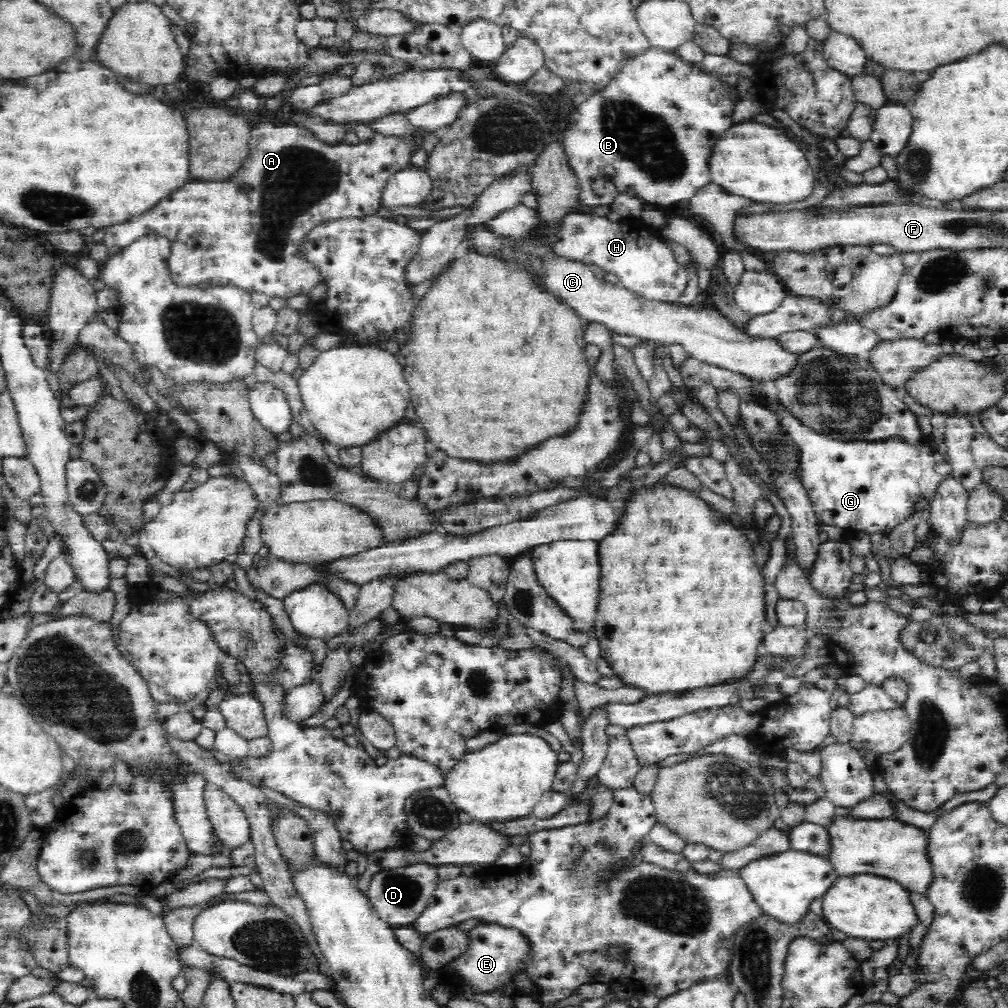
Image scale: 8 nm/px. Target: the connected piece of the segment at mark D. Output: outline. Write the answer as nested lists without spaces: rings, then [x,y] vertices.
[[[427,862],[382,869],[372,877],[367,897],[382,920],[393,927],[408,927],[424,912],[439,882],[437,865]]]

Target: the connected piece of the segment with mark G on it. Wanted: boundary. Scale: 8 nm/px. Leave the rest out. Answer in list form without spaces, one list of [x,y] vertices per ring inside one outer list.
[[[753,382],[753,388],[757,390],[757,394],[764,397],[767,407],[783,417],[785,432],[796,441],[796,445],[801,449],[799,476],[807,488],[808,496],[820,524],[831,524],[840,526],[840,528],[852,528],[852,530],[865,530],[870,534],[890,532],[898,522],[902,522],[912,512],[912,506],[919,495],[925,495],[931,499],[936,484],[940,482],[940,476],[944,476],[946,472],[951,470],[949,460],[930,451],[932,448],[927,444],[920,446],[920,448],[913,448],[898,439],[888,439],[886,442],[842,441],[814,432],[784,410],[780,403],[762,393],[760,387],[760,383]]]

